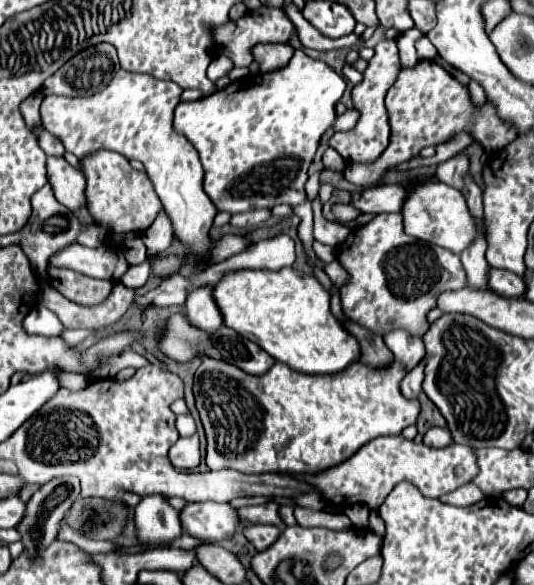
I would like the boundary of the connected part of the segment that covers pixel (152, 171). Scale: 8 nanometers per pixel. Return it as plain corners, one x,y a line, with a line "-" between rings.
121,68
113,76
109,86
103,92
97,92
93,96
87,96
87,98
45,96
43,104
41,104
41,122
45,124
45,128
49,132
59,136
65,150
75,154
77,158
83,158
89,152
105,148
105,150
113,150
113,152
123,154
127,160
143,162
145,170
147,170
147,174
155,186
155,192
161,198
161,204
173,222
175,234
187,246
185,256
189,258
195,252
199,252
199,254
207,252
207,248
213,244
209,240
207,232
213,224
217,208
203,190
203,168
201,168
197,150
181,132
175,132
175,128
173,128
173,110
181,100
181,92
183,92
181,86
177,86
175,82
163,82
163,80
153,78
151,74
127,72

